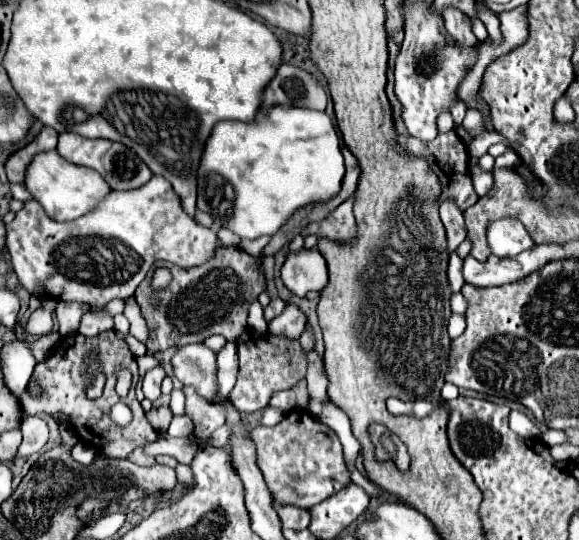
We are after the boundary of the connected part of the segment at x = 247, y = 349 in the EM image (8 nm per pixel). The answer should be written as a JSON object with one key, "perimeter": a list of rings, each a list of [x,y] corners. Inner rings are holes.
{"perimeter":[[[246,328],[242,336],[236,340],[238,356],[240,356],[240,372],[234,392],[230,392],[230,402],[240,412],[256,412],[268,406],[272,392],[290,390],[298,382],[306,378],[308,372],[308,352],[302,350],[298,340],[290,340],[284,336],[262,334],[254,328]]]}

